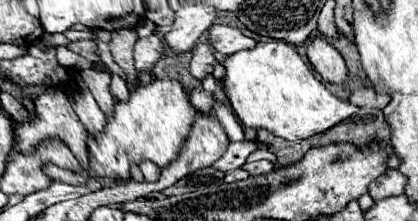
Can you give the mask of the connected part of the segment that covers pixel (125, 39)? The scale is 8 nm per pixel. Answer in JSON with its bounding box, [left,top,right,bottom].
[109,28,141,86]

